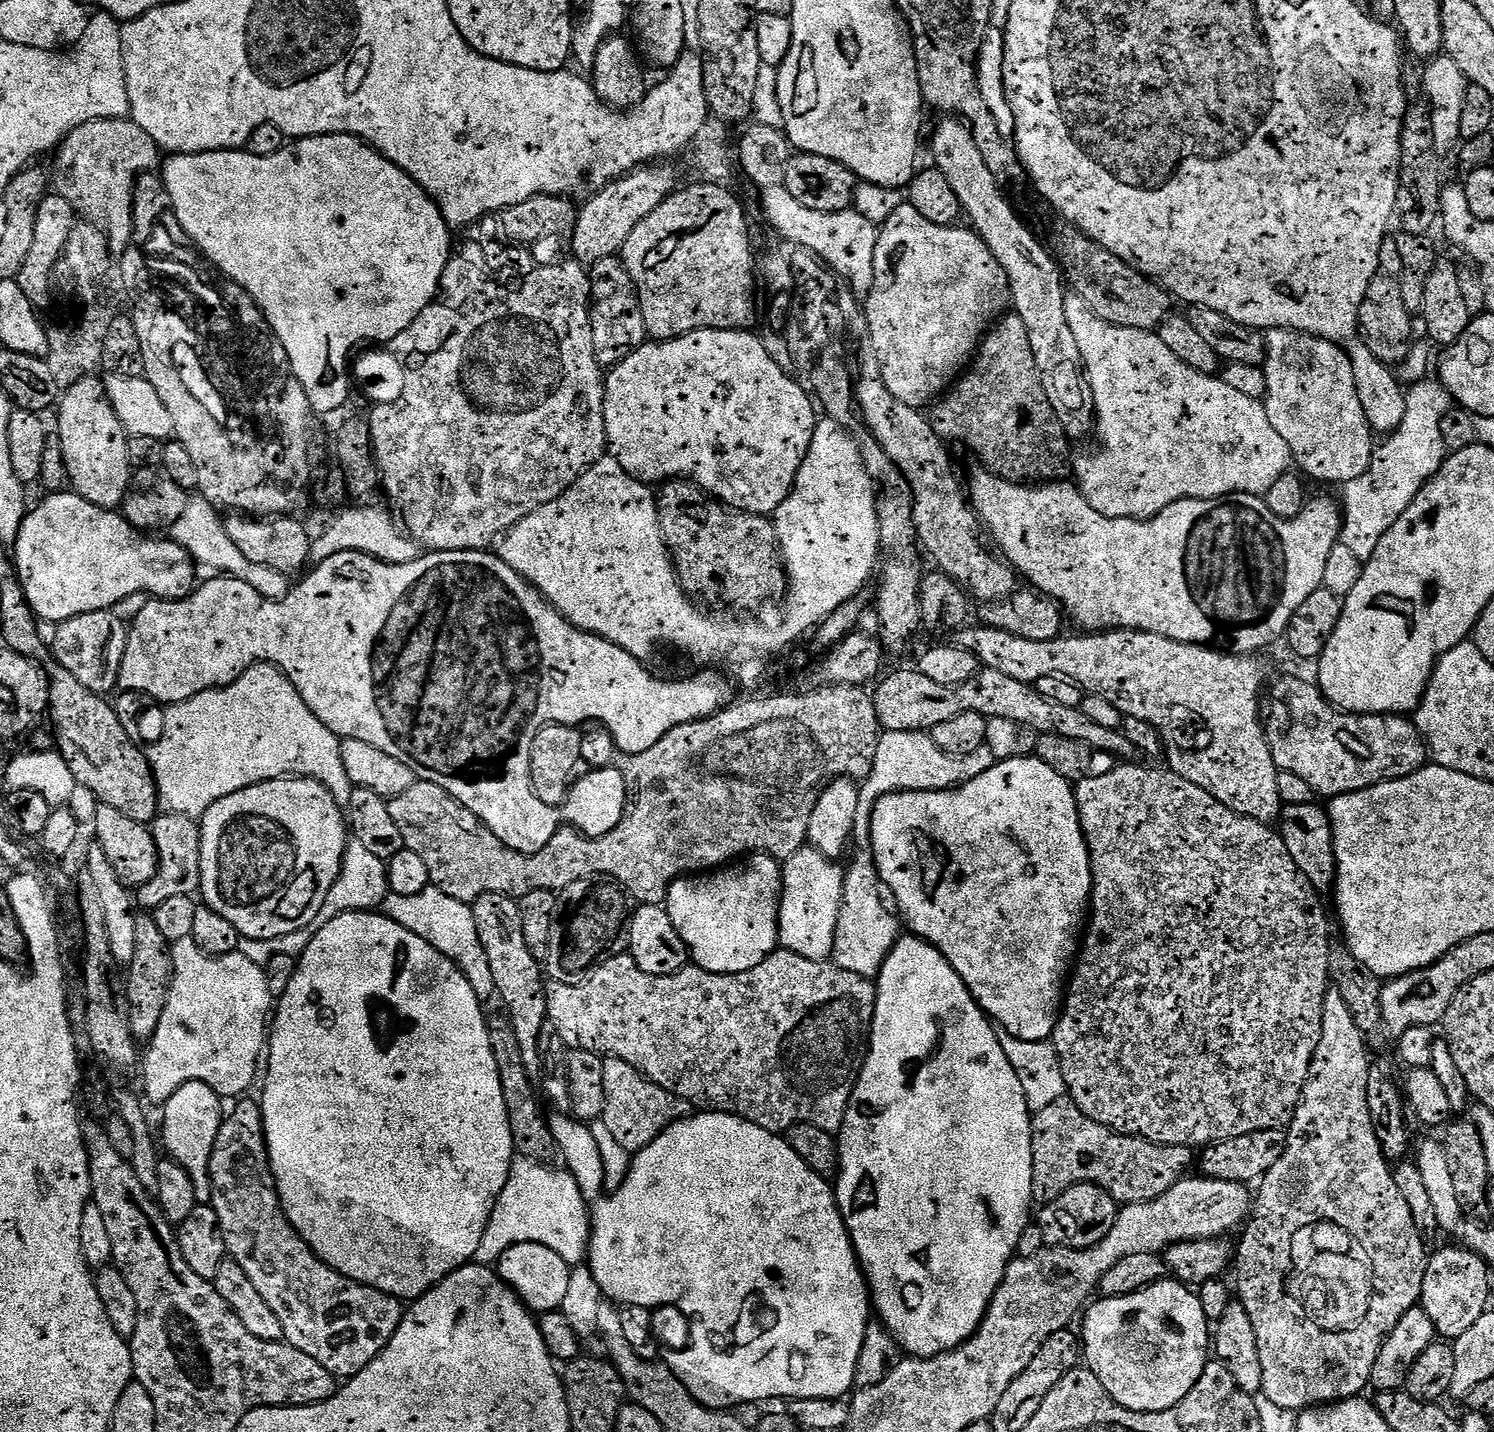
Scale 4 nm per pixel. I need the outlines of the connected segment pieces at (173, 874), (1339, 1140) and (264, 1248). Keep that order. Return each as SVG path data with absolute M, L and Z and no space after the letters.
M164 810L152 821L150 827L154 842L160 851L160 861L154 878L139 885L134 896L135 903L144 910L162 906L162 902L167 902L170 898L192 896L200 886L200 862L202 860L200 825L193 820L193 817Z
M1334 986L1329 987L1326 1002L1322 1002L1322 1034L1318 1038L1318 1050L1314 1050L1310 1074L1304 1083L1296 1113L1286 1128L1286 1150L1282 1158L1278 1158L1276 1165L1270 1166L1270 1170L1258 1182L1250 1215L1242 1228L1244 1237L1241 1238L1240 1248L1238 1244L1238 1251L1234 1256L1238 1303L1246 1310L1246 1314L1250 1314L1254 1338L1258 1338L1258 1358L1262 1361L1260 1392L1266 1398L1270 1398L1270 1402L1295 1413L1305 1408L1359 1397L1363 1393L1360 1391L1371 1385L1374 1361L1378 1358L1378 1350L1382 1350L1382 1342L1386 1342L1390 1330L1398 1326L1398 1318L1402 1318L1406 1310L1415 1308L1420 1303L1422 1278L1426 1274L1430 1255L1429 1249L1424 1249L1426 1241L1420 1235L1418 1226L1414 1224L1410 1207L1406 1206L1401 1191L1395 1186L1393 1165L1385 1158L1382 1146L1378 1142L1378 1134L1374 1134L1374 1126L1370 1122L1370 1106L1366 1106L1366 1078L1370 1063L1367 1043L1369 1044L1369 1041L1364 1032L1358 1030L1358 1022L1354 1022L1354 1014L1350 1014L1350 1006L1346 1006L1342 994L1338 994Z
M248 1099L232 1104L233 1108L225 1115L218 1130L214 1154L210 1154L210 1205L217 1212L218 1222L222 1226L226 1253L235 1264L242 1266L246 1278L254 1282L254 1290L262 1294L262 1302L266 1302L266 1306L270 1306L270 1310L278 1318L287 1343L302 1350L302 1354L310 1354L310 1358L322 1362L322 1366L326 1366L332 1376L354 1377L363 1368L370 1366L370 1362L374 1362L374 1358L390 1342L390 1338L394 1338L404 1317L405 1305L395 1296L338 1274L338 1270L322 1262L322 1258L314 1254L314 1250L301 1238L298 1230L294 1230L280 1204L276 1179L272 1177L272 1164L268 1161L259 1103L255 1099Z

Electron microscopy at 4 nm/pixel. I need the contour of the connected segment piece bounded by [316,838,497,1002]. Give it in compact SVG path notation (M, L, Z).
M349 839L348 848L344 852L344 861L340 867L340 877L334 882L330 894L326 894L326 902L316 919L317 925L328 924L347 912L366 912L381 907L385 916L389 916L398 926L406 926L418 938L426 938L434 950L446 954L466 974L466 978L474 986L474 994L478 994L481 1002L497 999L494 986L494 973L490 970L490 961L486 958L486 950L478 938L478 922L474 922L472 905L463 904L458 898L450 898L450 894L442 894L442 890L429 886L422 894L398 894L388 886L388 869L385 861L379 860L362 842Z

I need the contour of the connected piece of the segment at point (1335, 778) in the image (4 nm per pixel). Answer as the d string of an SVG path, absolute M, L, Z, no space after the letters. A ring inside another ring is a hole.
M1284 676L1272 688L1272 697L1266 700L1266 719L1264 720L1264 733L1268 736L1268 745L1272 751L1272 757L1280 772L1289 771L1290 774L1298 774L1307 785L1311 786L1317 797L1331 798L1341 796L1342 794L1350 794L1358 790L1366 790L1370 786L1378 786L1382 782L1390 782L1391 780L1401 780L1410 774L1414 774L1420 768L1425 767L1429 763L1430 753L1428 744L1422 738L1422 734L1416 729L1415 723L1407 715L1404 714L1366 714L1359 716L1357 712L1342 712L1334 707L1328 699L1325 698L1323 692L1315 683L1312 684L1308 680L1303 680L1300 676Z

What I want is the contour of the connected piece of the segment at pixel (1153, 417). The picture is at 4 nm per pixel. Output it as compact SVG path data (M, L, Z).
M1075 294L1065 295L1066 322L1070 322L1070 331L1078 341L1078 350L1082 350L1084 370L1088 381L1092 383L1092 393L1096 403L1095 431L1100 431L1100 449L1089 456L1075 457L1074 477L1080 492L1098 510L1098 514L1106 514L1106 518L1130 518L1131 520L1147 520L1158 515L1166 506L1170 506L1179 500L1219 500L1228 496L1231 492L1249 492L1251 496L1263 496L1282 478L1282 474L1293 467L1294 459L1290 446L1286 446L1282 434L1270 426L1270 418L1266 418L1266 410L1261 401L1254 398L1246 398L1242 390L1234 390L1234 386L1226 386L1226 382L1219 375L1207 376L1201 372L1195 372L1182 358L1170 354L1170 346L1162 342L1155 331L1143 328L1119 328L1094 314L1088 303L1081 296Z

